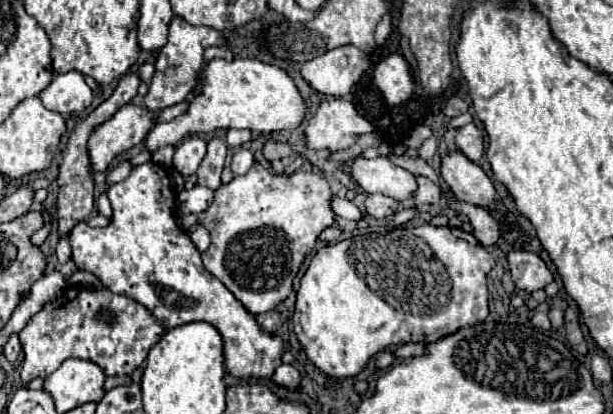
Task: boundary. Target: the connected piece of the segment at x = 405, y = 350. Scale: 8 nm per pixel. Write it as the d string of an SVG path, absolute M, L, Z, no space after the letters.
M405 343L405 345L395 347L395 351L393 351L393 355L397 359L411 359L411 357L417 357L417 355L423 355L423 353L425 353L423 343Z

